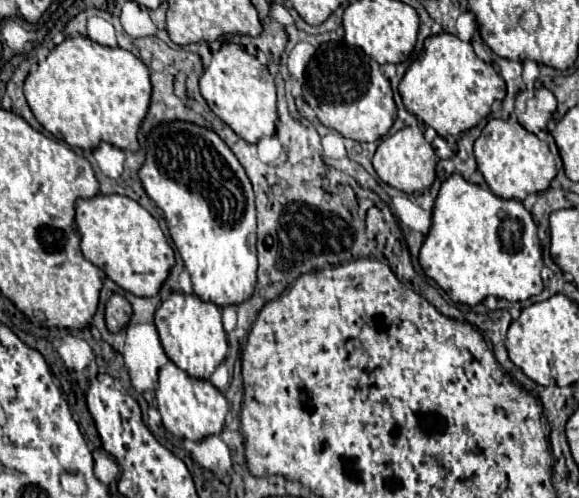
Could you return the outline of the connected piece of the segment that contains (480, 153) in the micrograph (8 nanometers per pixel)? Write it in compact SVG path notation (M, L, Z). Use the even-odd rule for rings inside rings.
M490 119L474 143L474 155L490 191L502 199L524 201L524 197L530 193L544 193L550 187L550 181L556 177L554 155L550 153L548 145L536 135L528 133L520 123Z

